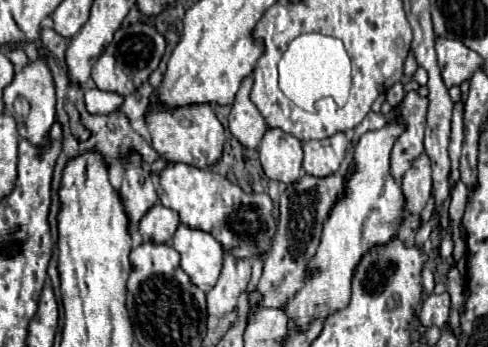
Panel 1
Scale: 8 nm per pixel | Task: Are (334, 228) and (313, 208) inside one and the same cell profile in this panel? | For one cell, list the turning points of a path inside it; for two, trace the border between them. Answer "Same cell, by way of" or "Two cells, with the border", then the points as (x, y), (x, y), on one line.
Two cells, with the border (309, 277), (310, 263), (321, 243), (323, 226), (329, 219), (333, 206), (339, 201), (339, 198), (345, 195), (347, 172)

